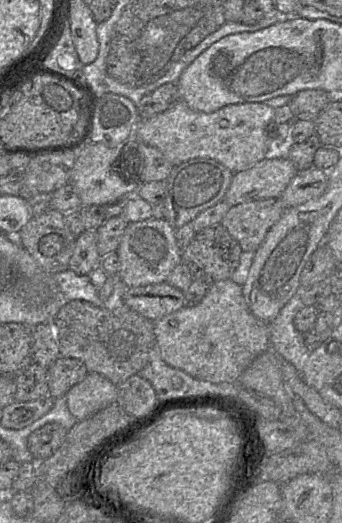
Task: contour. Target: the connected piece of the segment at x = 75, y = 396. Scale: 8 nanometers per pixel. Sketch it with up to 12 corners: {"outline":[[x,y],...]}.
{"outline":[[88,373],[64,396],[83,421],[117,402],[117,385]]}

